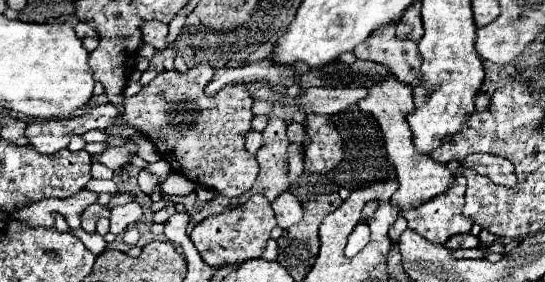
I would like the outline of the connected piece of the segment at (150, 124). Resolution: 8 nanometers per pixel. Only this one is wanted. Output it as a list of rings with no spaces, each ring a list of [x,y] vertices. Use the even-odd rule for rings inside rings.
[[[199,64],[185,74],[179,72],[161,72],[147,86],[141,88],[139,94],[123,98],[121,108],[111,102],[91,108],[81,116],[61,118],[61,120],[41,120],[31,122],[25,128],[25,136],[29,146],[33,146],[41,154],[55,154],[67,148],[71,136],[85,134],[93,128],[107,128],[109,124],[125,124],[135,128],[145,138],[149,138],[163,160],[171,164],[171,168],[191,182],[199,186],[207,186],[221,196],[241,196],[251,190],[259,166],[251,152],[245,148],[245,136],[251,128],[253,100],[245,92],[245,86],[225,86],[215,96],[205,96],[203,88],[211,80],[215,68],[209,64]]]

